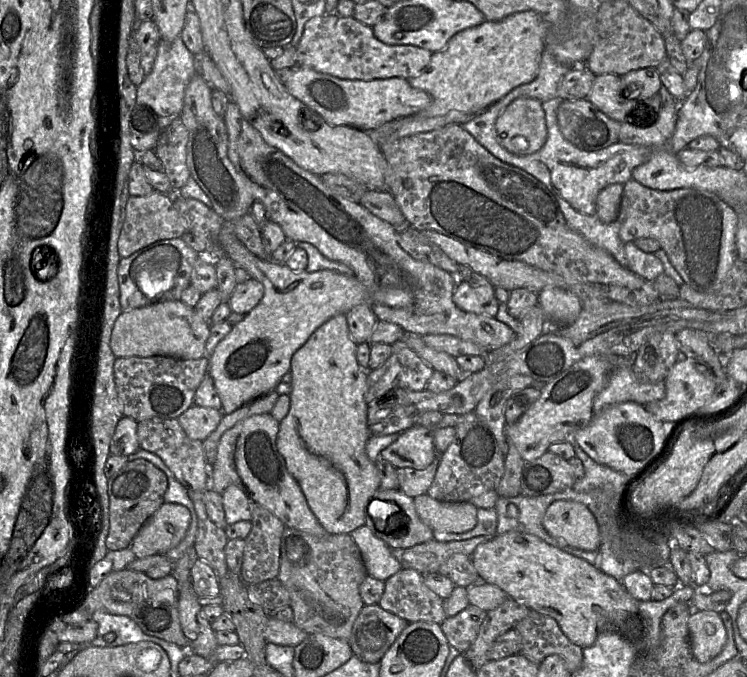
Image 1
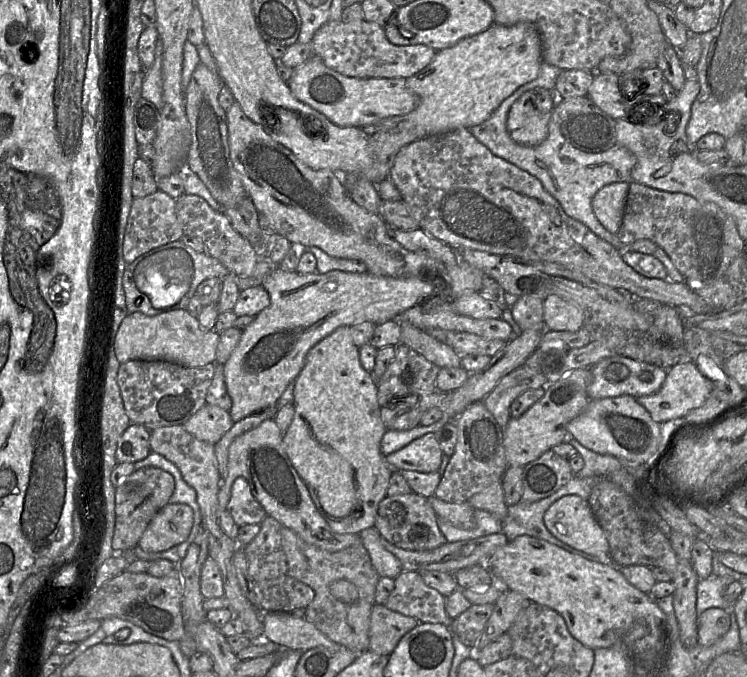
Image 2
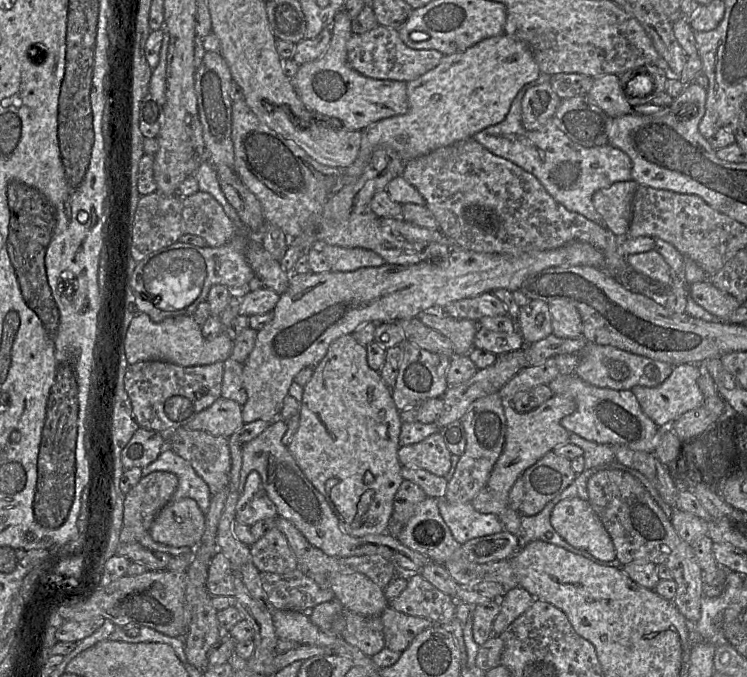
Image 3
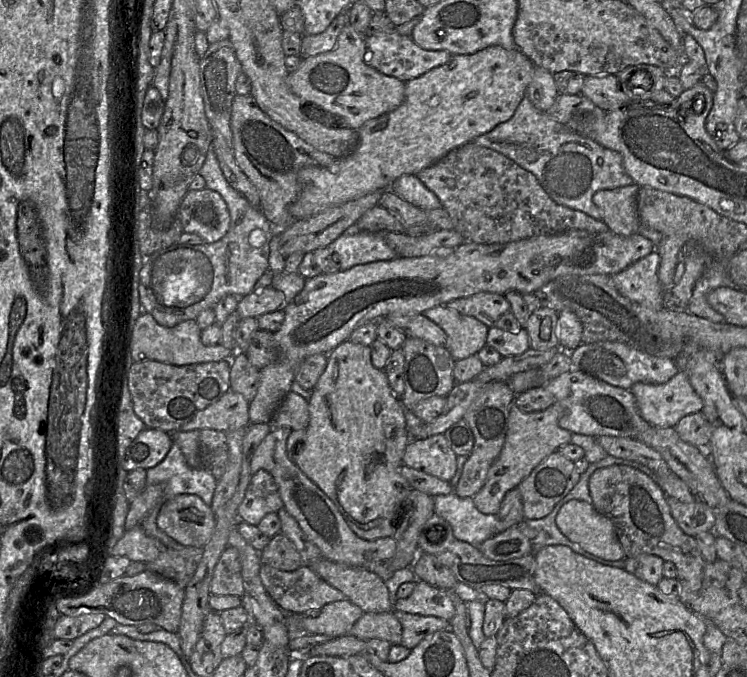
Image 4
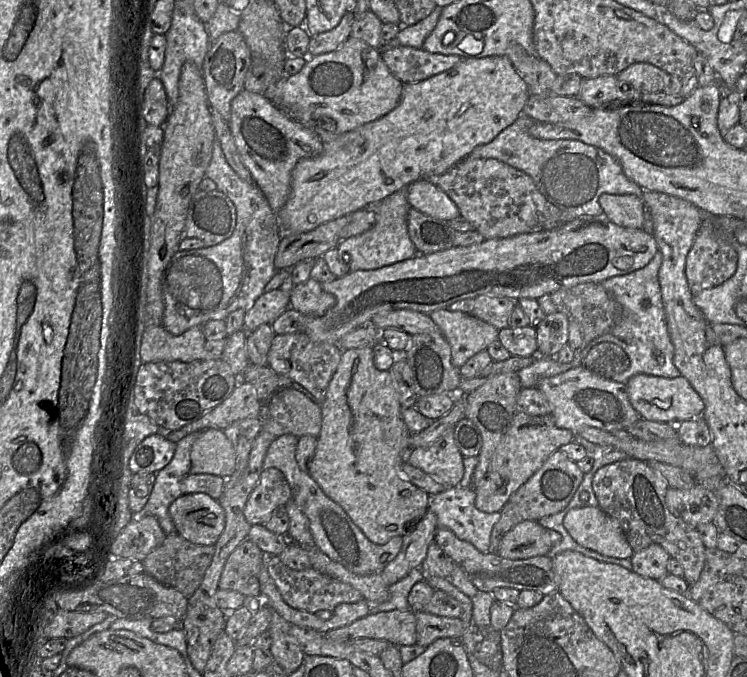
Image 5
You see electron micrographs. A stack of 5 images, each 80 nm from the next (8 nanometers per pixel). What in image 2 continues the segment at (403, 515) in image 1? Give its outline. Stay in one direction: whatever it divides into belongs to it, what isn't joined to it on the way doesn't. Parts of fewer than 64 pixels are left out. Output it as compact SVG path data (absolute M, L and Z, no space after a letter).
M408 493L403 495L386 496L391 498L391 509L386 517L377 515L374 528L382 538L396 547L410 551L433 550L447 543L438 526L437 515L431 506L428 498Z

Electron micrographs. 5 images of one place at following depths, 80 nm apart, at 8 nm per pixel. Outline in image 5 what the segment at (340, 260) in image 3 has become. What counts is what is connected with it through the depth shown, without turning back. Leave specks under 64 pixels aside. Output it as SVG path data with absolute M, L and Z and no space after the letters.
M403 188L393 193L373 208L376 213L375 225L362 234L341 240L336 246L340 256L349 256L347 263L350 272L378 269L418 255L408 234L407 217L412 206L407 199L407 189Z

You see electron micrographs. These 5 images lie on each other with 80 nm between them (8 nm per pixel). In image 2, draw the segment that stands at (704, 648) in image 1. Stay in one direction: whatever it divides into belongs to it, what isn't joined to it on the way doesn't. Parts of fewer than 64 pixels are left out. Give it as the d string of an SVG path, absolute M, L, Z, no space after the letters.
M709 608L697 619L697 644L711 646L723 637L730 628L731 616L720 608Z

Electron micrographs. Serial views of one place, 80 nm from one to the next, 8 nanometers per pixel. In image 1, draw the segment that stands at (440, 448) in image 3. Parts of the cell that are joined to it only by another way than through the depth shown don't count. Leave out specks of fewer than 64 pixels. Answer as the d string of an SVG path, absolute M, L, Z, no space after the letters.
M416 424L400 433L396 441L381 451L380 457L396 468L423 470L436 457L434 430Z

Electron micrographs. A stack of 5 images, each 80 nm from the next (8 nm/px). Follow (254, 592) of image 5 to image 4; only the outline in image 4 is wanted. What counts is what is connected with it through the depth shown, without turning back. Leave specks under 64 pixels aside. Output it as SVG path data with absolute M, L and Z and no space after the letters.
M228 546L221 554L210 583L210 593L212 595L243 596L241 557L235 547Z

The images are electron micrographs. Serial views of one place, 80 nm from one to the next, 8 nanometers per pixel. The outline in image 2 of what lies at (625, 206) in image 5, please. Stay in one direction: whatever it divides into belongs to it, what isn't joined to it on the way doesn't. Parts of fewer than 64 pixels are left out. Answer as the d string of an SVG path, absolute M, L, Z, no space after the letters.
M628 182L611 183L602 187L593 196L593 211L611 233L617 234L620 229L628 189Z

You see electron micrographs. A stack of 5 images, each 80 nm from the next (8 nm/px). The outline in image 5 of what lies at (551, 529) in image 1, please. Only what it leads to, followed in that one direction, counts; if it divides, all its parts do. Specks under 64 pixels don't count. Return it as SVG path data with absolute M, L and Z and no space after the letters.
M585 506L569 510L563 525L579 545L601 555L631 559L635 554L620 523L599 507Z

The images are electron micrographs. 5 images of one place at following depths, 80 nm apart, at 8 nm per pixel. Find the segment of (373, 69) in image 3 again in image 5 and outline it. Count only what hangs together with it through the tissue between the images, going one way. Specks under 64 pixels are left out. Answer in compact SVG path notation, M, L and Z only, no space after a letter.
M389 46L380 49L390 72L404 84L417 83L456 66L463 57L430 53L423 48Z

